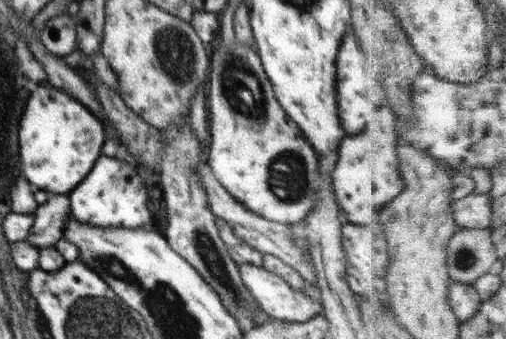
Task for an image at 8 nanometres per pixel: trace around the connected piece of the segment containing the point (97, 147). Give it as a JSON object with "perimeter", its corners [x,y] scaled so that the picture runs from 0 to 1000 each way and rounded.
{"perimeter":[[[99,245],[75,251],[49,310],[38,381],[42,501],[57,540],[89,566],[134,569],[178,504],[208,425],[204,363],[130,271]]]}

